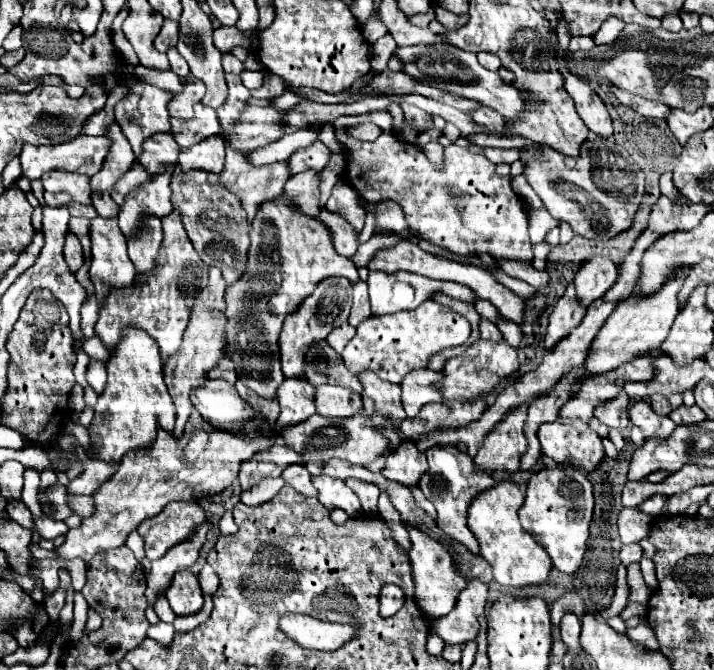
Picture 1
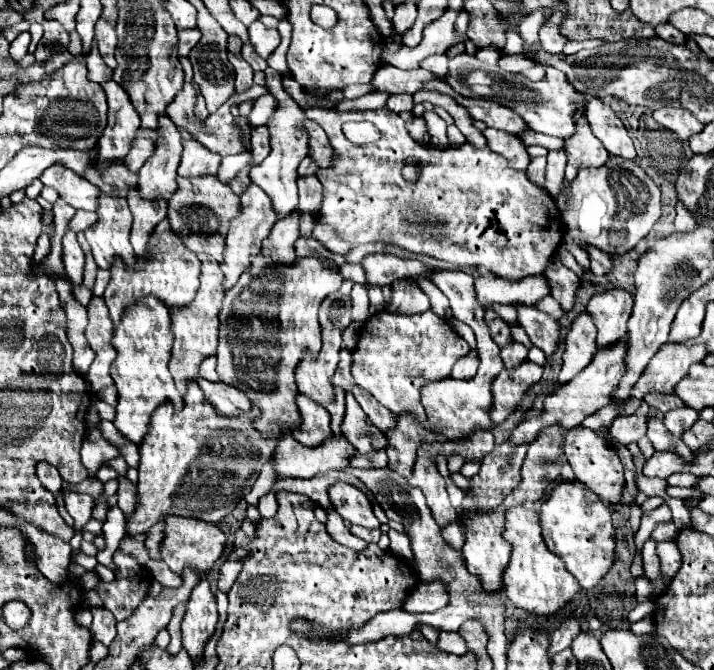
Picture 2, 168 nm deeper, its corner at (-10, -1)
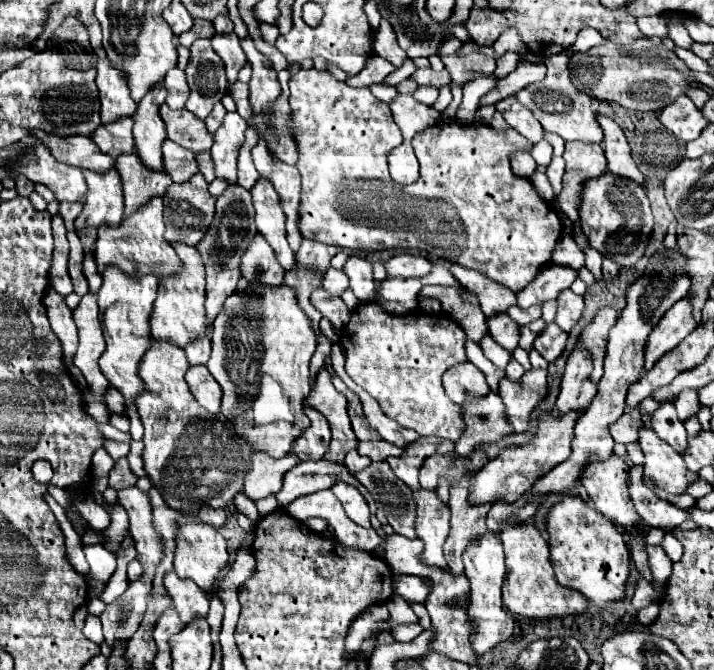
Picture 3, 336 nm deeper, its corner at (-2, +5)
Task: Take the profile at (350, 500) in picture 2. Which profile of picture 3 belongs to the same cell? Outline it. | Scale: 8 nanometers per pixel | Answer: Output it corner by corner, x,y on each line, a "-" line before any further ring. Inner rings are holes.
338,482
330,490
340,500
340,504
344,506
344,510
346,510
346,514
348,514
350,520
354,520
358,526
370,526
368,504
366,504
366,500
362,498
362,494
354,486

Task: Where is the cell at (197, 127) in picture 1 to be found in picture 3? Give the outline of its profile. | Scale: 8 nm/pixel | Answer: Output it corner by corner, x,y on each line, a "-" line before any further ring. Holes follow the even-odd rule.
172,68
168,74
166,74
166,80
164,80
164,86
166,86
166,104
170,108
184,108
188,96
190,96
190,88
188,88
188,82
186,82
186,74
184,70
180,68

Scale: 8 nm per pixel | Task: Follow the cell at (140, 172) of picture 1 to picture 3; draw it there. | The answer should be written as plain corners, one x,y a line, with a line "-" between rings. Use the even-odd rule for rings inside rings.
34,132
34,136
46,140
46,146
50,148
50,152
58,162
102,174
114,168
114,160
108,154
104,154
88,136
58,138
58,136
42,136
42,132

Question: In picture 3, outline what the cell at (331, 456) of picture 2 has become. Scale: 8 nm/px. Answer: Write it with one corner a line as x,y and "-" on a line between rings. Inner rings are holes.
254,452
252,468
246,474
242,492
252,500
276,494
280,490
282,476
298,462
300,458
294,452
288,452
284,458
272,458
268,452

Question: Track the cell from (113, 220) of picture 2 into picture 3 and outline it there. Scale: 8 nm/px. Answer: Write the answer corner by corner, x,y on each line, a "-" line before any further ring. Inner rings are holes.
84,172
88,194
84,202
84,210
76,218
76,232
84,228
100,228
102,224
110,228
118,228
124,212
122,184
118,180
118,172
106,172
106,176
98,172

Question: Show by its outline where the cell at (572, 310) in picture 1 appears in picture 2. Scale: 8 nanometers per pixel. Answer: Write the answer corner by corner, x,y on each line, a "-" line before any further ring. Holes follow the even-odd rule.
588,312
580,314
574,320
572,330
566,336
566,352
564,364
560,370
560,384
570,382
576,374
580,374
596,354
596,330

